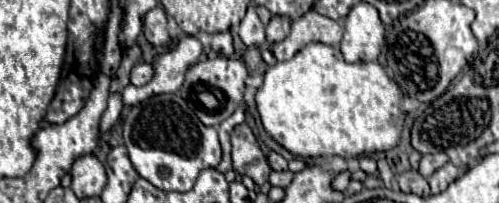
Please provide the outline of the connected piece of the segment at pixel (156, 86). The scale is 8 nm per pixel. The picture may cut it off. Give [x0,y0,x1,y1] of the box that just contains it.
[121,35,203,106]

